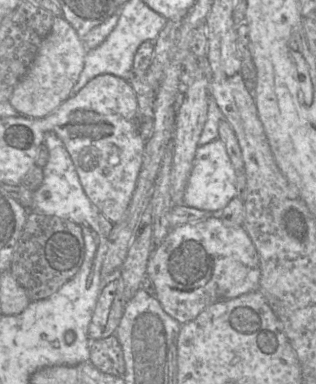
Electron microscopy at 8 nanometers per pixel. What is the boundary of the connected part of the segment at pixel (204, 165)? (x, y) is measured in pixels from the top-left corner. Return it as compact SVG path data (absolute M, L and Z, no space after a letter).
M218 138L200 145L195 153L193 167L182 197L188 207L218 214L236 196L236 170L224 143Z

